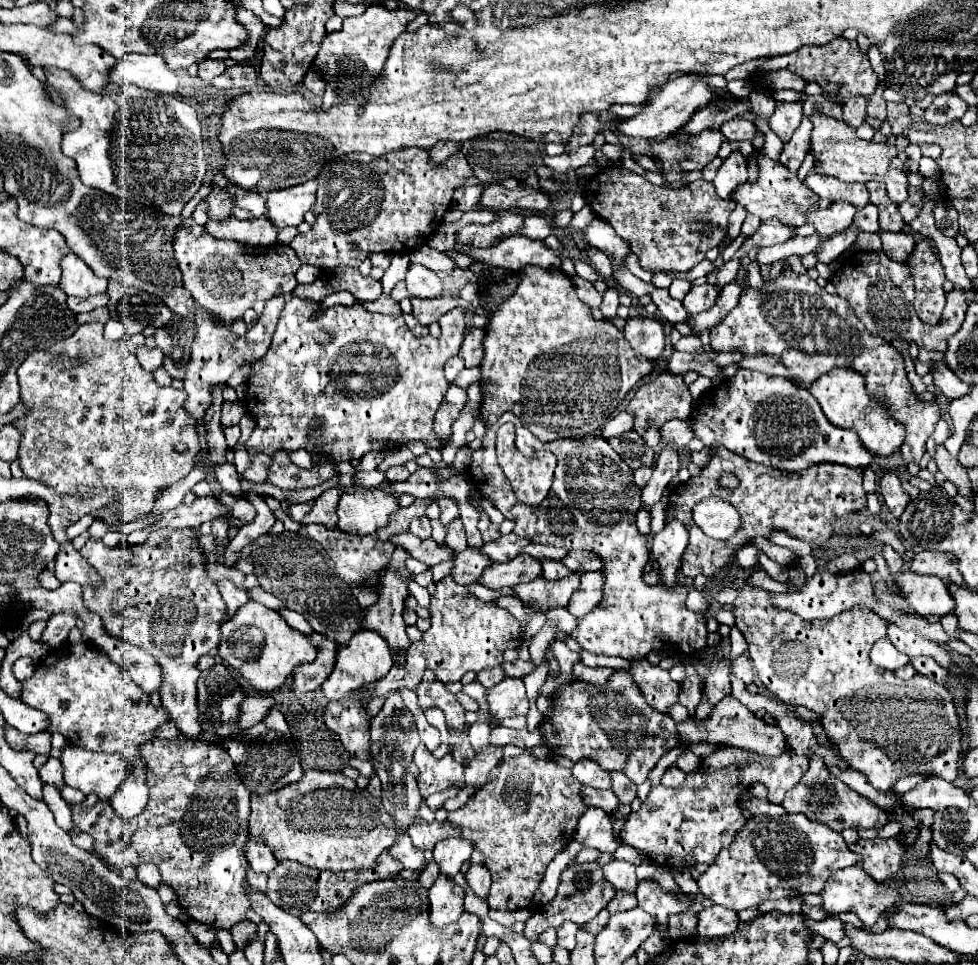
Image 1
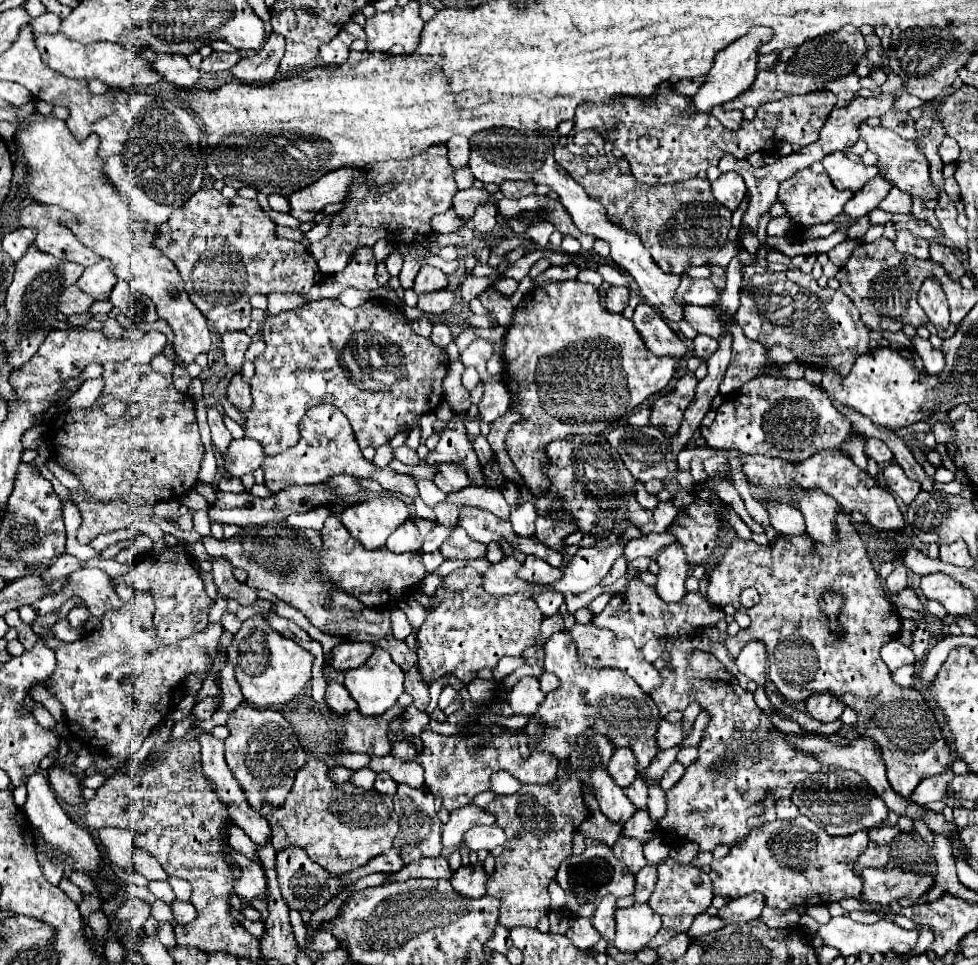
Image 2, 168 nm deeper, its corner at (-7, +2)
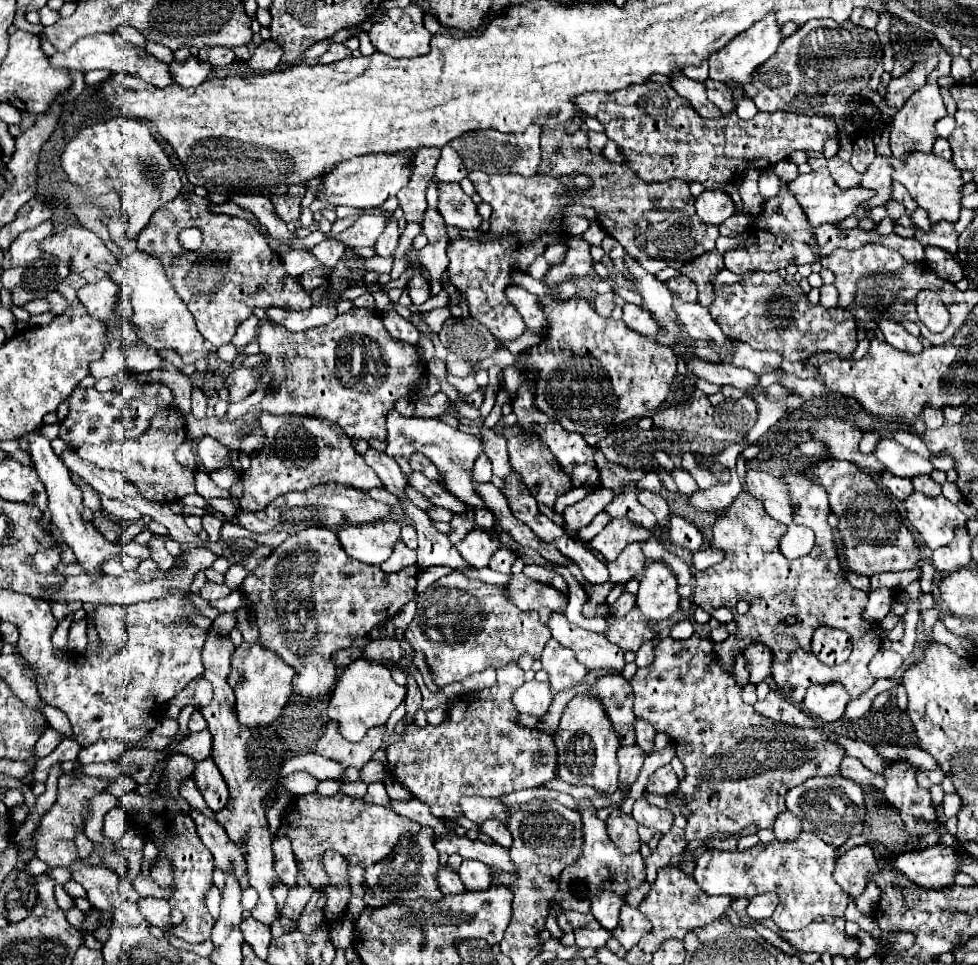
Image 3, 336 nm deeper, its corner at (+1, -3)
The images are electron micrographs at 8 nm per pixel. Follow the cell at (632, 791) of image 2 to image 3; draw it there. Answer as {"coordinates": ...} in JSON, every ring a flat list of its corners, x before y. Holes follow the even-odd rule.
{"coordinates":[[636,799,634,801,634,809,632,809,632,817,644,825,644,827,652,827,660,833,670,831,672,827,672,813,666,809,660,809,656,805,650,805,646,799]]}

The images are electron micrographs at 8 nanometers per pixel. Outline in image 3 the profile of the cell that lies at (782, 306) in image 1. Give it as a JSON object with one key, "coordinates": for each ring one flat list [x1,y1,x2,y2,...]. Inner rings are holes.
{"coordinates":[[724,269,712,281,716,287,716,301,710,307,712,319,724,335,744,341,752,349,774,351,788,361,808,361,816,353,836,353,840,359,850,359,858,345,856,321,848,309,810,303,798,283,784,283,778,273,736,275]]}

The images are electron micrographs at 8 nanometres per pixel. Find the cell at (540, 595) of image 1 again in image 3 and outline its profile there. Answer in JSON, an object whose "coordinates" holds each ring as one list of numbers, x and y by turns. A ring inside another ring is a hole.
{"coordinates":[[626,517,612,519,592,541,588,541,586,549,600,553,604,557,604,563,612,563,626,545,646,541,650,537,652,537,652,531,634,529,634,523]]}

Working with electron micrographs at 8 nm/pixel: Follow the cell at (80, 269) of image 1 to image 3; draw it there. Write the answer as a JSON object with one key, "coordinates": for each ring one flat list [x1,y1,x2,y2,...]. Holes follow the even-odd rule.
{"coordinates":[[104,277,98,283,80,287,78,299,92,317,96,317,100,321,108,321,110,317,116,317,116,313,114,313,116,293,118,293,116,283,110,277]]}

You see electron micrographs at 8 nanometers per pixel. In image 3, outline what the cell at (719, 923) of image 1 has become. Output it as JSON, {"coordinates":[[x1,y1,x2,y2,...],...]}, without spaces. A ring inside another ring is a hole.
{"coordinates":[[764,893,764,895,756,895,750,899,748,907,746,907,746,915,752,921,760,921,760,919,768,919,772,915,772,911,776,909,776,895,772,893]]}

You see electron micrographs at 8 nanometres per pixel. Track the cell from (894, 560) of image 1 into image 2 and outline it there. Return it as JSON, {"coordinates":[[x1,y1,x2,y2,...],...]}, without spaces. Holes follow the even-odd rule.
{"coordinates":[[896,564,896,568,894,568,894,572,886,578,886,588,890,590,890,592,900,592,900,590,904,590,906,588,906,566,902,566,902,564]]}

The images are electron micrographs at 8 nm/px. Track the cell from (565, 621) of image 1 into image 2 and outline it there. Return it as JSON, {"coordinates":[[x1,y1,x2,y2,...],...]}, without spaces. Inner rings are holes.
{"coordinates":[[574,624,568,632,570,632,572,638,576,640,578,652,580,652,580,660,582,660,586,666,590,666,590,668,606,668,606,666,608,666,608,668,618,668,618,670,626,672,630,678,634,678,636,684,638,684,646,694,650,694,654,688,658,688,658,686,662,684,662,678,660,678,658,670,656,670,650,662,644,660,642,652,640,652,636,646,632,646,632,642,628,642,628,638,622,638,622,640,620,640,620,638,616,638,610,630,600,630,600,628,596,628,596,626,592,626,592,624]]}

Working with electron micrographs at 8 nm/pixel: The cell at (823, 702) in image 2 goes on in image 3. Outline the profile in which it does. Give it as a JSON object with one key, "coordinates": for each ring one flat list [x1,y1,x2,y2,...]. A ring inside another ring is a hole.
{"coordinates":[[812,685,802,701,802,709,824,723,832,723,844,715,848,701,850,697,840,685]]}

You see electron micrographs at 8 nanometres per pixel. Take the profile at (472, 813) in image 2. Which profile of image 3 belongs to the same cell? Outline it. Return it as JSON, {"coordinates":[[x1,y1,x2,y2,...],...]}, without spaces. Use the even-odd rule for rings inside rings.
{"coordinates":[[464,797,460,799,460,807,466,819,482,825,488,819,506,821,506,805,498,799,480,799,480,797]]}

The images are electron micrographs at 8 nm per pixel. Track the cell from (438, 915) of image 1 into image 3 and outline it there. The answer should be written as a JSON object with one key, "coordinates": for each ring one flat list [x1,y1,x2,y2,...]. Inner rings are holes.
{"coordinates":[[474,859,462,861,458,875,460,875,466,891,486,891,490,887,488,885,490,883,490,867,484,865,482,861,474,861]]}

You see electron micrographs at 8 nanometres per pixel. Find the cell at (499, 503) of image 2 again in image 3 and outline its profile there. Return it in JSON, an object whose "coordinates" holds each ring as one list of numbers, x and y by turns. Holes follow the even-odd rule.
{"coordinates":[[474,508,475,523,478,527,490,528,494,525,494,515,486,508]]}

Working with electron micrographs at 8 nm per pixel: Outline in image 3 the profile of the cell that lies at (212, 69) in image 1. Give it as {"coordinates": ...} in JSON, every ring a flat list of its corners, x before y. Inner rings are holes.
{"coordinates":[[208,47,208,49,200,49,198,59,204,61,204,63,208,63,208,65,212,65,214,69,218,69,218,67,230,65,230,63,236,59,236,55,234,55,232,49,224,49,224,47,220,47,220,49,218,49,218,47]]}

